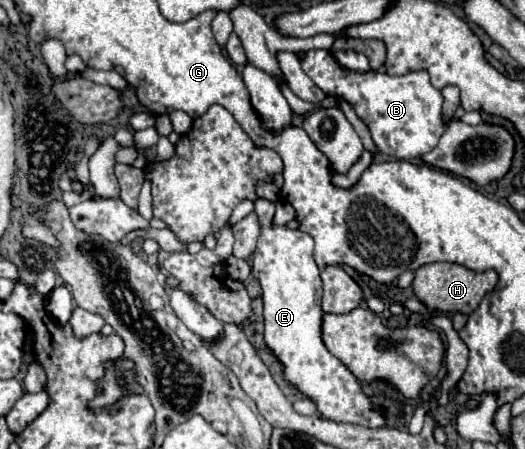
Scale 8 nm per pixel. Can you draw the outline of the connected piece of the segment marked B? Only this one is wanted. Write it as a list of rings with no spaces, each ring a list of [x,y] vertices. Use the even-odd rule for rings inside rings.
[[[328,50],[304,52],[302,70],[324,94],[342,98],[356,110],[382,154],[398,160],[416,160],[420,154],[432,150],[438,144],[440,134],[444,134],[442,94],[430,84],[430,76],[424,70],[406,76],[388,76],[378,70],[352,72],[342,68]]]

